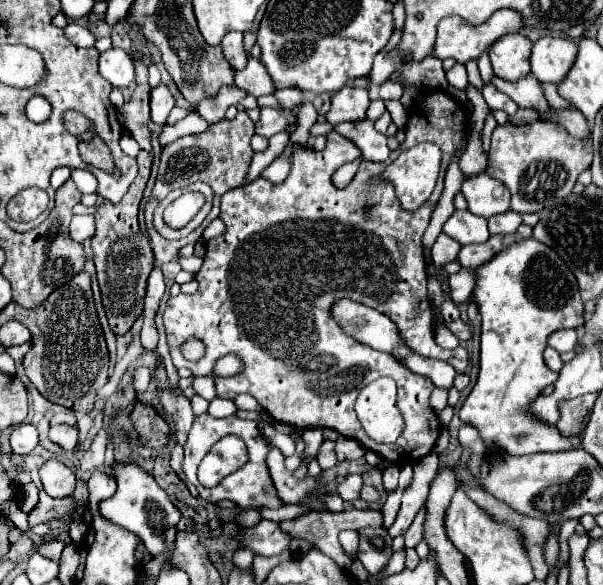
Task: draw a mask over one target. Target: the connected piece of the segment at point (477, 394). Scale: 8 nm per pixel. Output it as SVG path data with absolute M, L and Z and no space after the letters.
M534 238L520 240L498 252L492 260L478 266L474 274L476 286L472 290L472 300L482 316L480 374L458 412L460 418L478 428L486 448L496 446L514 456L576 448L580 436L564 438L558 428L544 426L524 412L524 408L540 396L548 384L554 384L558 376L546 368L542 360L546 338L560 328L584 326L584 304L574 274L552 248Z

